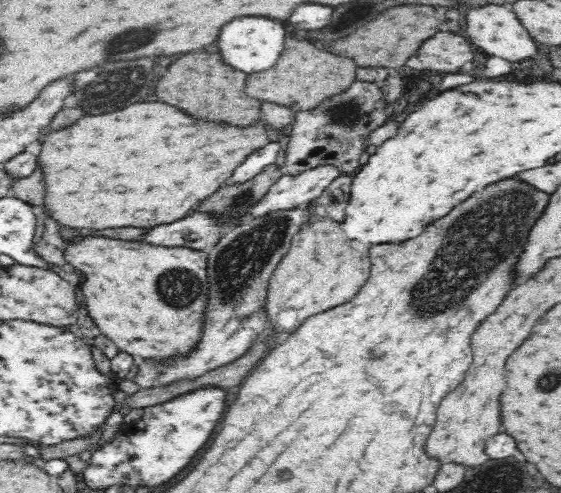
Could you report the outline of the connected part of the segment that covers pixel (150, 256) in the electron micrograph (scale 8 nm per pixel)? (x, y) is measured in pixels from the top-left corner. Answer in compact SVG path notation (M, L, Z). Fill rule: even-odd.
M84 238L78 240L72 245L67 245L66 259L72 263L82 276L82 294L84 295L84 304L88 310L89 316L98 326L102 334L106 335L121 352L130 354L138 361L146 360L153 362L164 362L170 364L170 361L186 358L194 350L199 348L200 340L204 336L204 324L206 324L206 312L208 312L208 254L190 250L190 248L162 248L162 246L150 246L150 244L140 244L140 242L118 242L118 240L108 240L108 238Z

